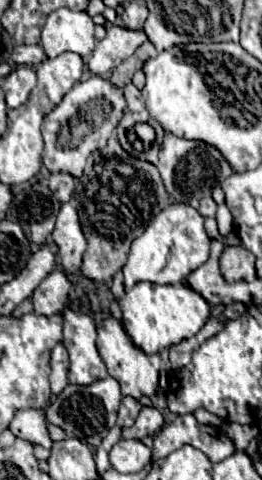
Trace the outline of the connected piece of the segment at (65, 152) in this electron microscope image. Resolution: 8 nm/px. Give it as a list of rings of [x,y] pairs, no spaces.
[[[91,76],[85,82],[77,82],[65,94],[61,104],[57,104],[43,120],[43,164],[49,172],[65,172],[73,174],[73,178],[81,178],[89,154],[105,146],[113,130],[119,126],[125,106],[127,102],[123,90],[113,86],[107,78]]]

